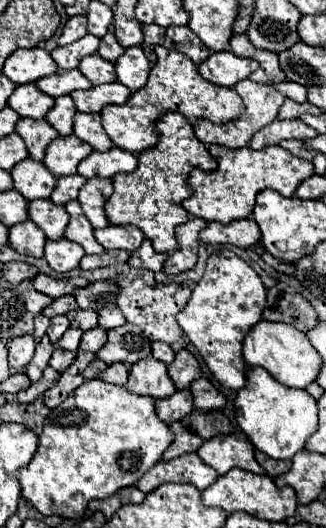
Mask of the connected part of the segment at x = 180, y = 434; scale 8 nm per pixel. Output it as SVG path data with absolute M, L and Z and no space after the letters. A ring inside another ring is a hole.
M179 421L177 423L171 423L169 425L171 427L171 431L175 433L175 441L169 445L169 449L163 453L163 461L171 461L171 459L175 459L175 457L179 457L179 455L185 455L185 453L193 453L193 451L197 451L199 447L201 447L201 439L195 435L195 433L191 433L189 429L185 429Z

